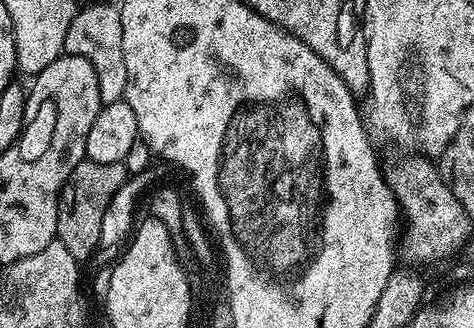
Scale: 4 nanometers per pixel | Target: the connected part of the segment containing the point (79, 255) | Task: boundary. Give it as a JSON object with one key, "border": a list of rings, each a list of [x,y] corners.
{"border":[[[82,159],[72,170],[58,198],[58,234],[56,239],[79,262],[93,257],[101,242],[101,226],[109,203],[126,184],[128,173],[123,162],[92,162]]]}

